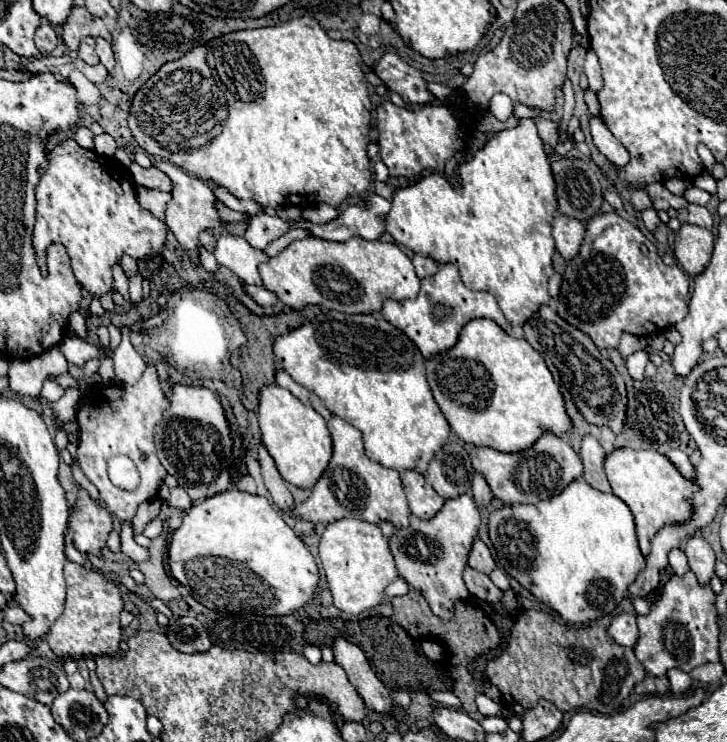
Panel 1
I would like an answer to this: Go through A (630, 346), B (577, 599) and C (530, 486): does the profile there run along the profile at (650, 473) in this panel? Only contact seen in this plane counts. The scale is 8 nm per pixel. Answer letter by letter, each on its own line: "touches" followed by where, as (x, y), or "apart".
A: apart
B: touches (634, 521)
C: apart

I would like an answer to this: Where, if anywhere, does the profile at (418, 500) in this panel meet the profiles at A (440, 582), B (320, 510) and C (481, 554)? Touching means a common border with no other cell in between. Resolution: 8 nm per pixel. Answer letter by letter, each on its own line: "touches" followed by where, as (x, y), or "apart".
A: touches (432, 516)
B: touches (404, 493)
C: apart

